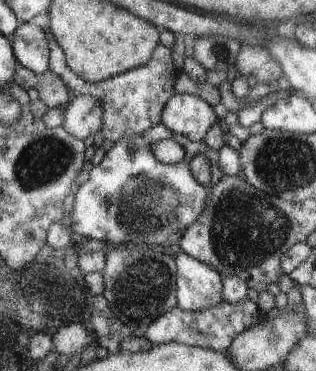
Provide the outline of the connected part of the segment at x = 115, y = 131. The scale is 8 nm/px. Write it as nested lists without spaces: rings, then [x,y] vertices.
[[[47,24],[42,31],[49,42],[48,69],[61,78],[72,96],[93,96],[93,98],[97,98],[101,110],[104,110],[100,129],[106,145],[117,142],[123,136],[141,134],[147,128],[159,123],[160,110],[163,108],[163,104],[173,96],[173,83],[176,79],[175,75],[178,73],[173,68],[170,48],[159,43],[145,64],[135,66],[135,68],[125,70],[121,74],[115,74],[115,76],[99,82],[85,82],[83,78],[79,78],[75,72],[71,72],[71,69],[67,68],[62,50],[55,42],[55,38],[51,37]]]

